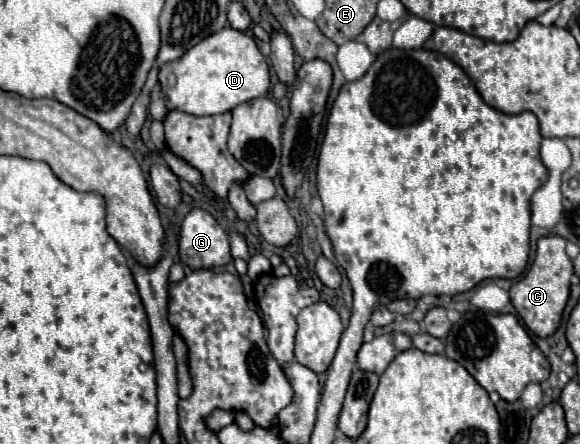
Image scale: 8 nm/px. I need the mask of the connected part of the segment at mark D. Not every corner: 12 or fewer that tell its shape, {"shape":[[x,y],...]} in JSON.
{"shape":[[225,26],[159,68],[169,110],[213,116],[265,96],[253,36]]}

